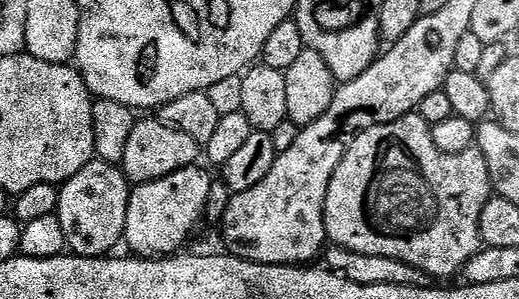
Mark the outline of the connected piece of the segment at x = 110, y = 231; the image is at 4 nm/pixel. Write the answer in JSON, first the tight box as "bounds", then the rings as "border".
{"bounds":[58,161,132,259],"border":[[[92,161],[68,179],[59,187],[59,209],[58,217],[61,221],[61,229],[65,229],[65,241],[68,248],[76,255],[84,255],[86,259],[98,259],[112,254],[111,251],[118,243],[124,242],[125,217],[129,213],[129,201],[131,200],[132,184],[126,175],[116,164]]]}

